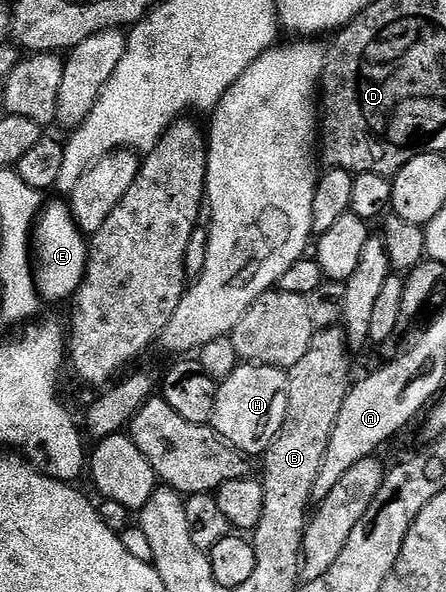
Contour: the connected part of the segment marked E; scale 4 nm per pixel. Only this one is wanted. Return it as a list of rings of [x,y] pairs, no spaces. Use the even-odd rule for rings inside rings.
[[[66,202],[50,203],[40,210],[33,228],[33,270],[40,296],[59,303],[62,299],[70,300],[79,290],[83,274],[87,272],[89,243],[75,223],[70,206]]]

